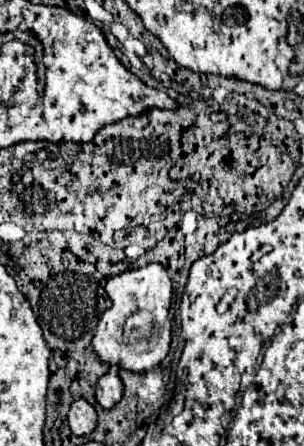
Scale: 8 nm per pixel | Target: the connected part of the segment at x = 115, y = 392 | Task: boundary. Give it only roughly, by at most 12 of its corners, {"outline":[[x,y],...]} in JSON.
{"outline":[[113,367],[97,381],[103,411],[121,401],[123,383]]}

